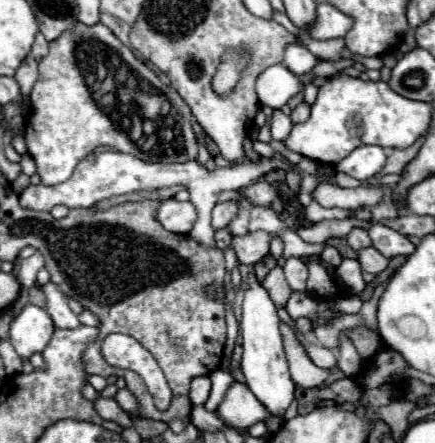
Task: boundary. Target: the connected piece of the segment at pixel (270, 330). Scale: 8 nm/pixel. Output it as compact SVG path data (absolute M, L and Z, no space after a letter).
M255 274L249 276L249 288L245 290L245 302L243 302L243 314L241 314L241 336L243 336L241 370L245 374L245 382L249 390L267 408L269 416L283 418L285 410L293 402L295 386L289 376L289 366L285 360L283 340L279 332L279 316L277 316L275 304L267 296L265 288L257 282Z

